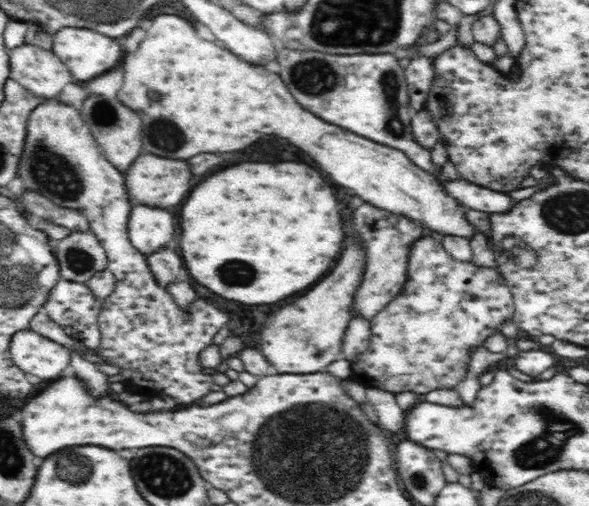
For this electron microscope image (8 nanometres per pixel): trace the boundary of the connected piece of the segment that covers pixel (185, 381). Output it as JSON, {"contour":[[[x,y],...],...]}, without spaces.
{"contour":[[[58,98],[42,99],[42,103],[33,109],[29,117],[27,130],[25,149],[24,152],[22,152],[20,161],[20,163],[22,163],[22,173],[18,173],[20,179],[22,179],[22,183],[24,183],[24,189],[38,189],[38,193],[42,193],[44,197],[50,197],[49,200],[52,203],[60,207],[82,212],[88,220],[89,231],[98,238],[98,241],[100,241],[100,244],[105,250],[106,256],[108,257],[108,270],[115,278],[114,292],[110,293],[110,296],[102,301],[103,309],[98,317],[101,341],[98,347],[94,348],[94,353],[91,357],[98,357],[98,361],[102,361],[102,365],[110,365],[110,369],[114,369],[114,377],[118,377],[118,385],[122,385],[122,389],[126,389],[126,393],[134,393],[134,397],[142,397],[142,395],[166,397],[166,401],[174,401],[174,405],[178,405],[178,409],[188,409],[190,403],[197,401],[196,397],[204,397],[204,395],[210,393],[210,388],[213,385],[212,377],[210,377],[210,369],[206,369],[206,367],[199,362],[199,353],[202,349],[214,349],[214,337],[218,337],[218,331],[220,331],[220,329],[226,329],[226,325],[230,325],[230,313],[226,313],[226,309],[222,309],[222,305],[208,305],[208,303],[202,301],[202,299],[196,299],[188,310],[182,310],[176,306],[170,291],[167,290],[166,283],[160,283],[154,278],[154,273],[150,270],[147,263],[147,255],[135,249],[133,243],[130,242],[128,232],[129,217],[134,205],[132,204],[132,198],[130,198],[128,186],[125,184],[125,179],[122,177],[122,173],[118,173],[118,168],[114,169],[114,165],[103,156],[101,149],[98,147],[98,142],[94,139],[90,128],[85,124],[80,112],[76,110],[76,108],[58,100]]]}

